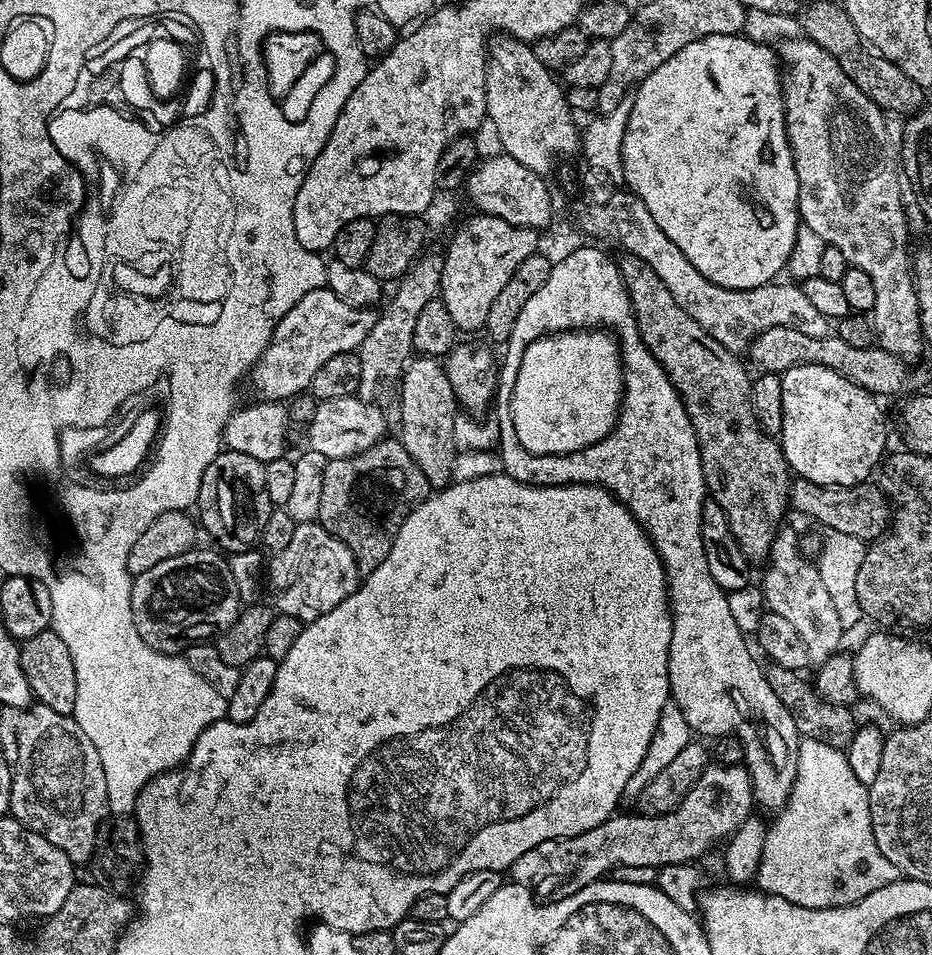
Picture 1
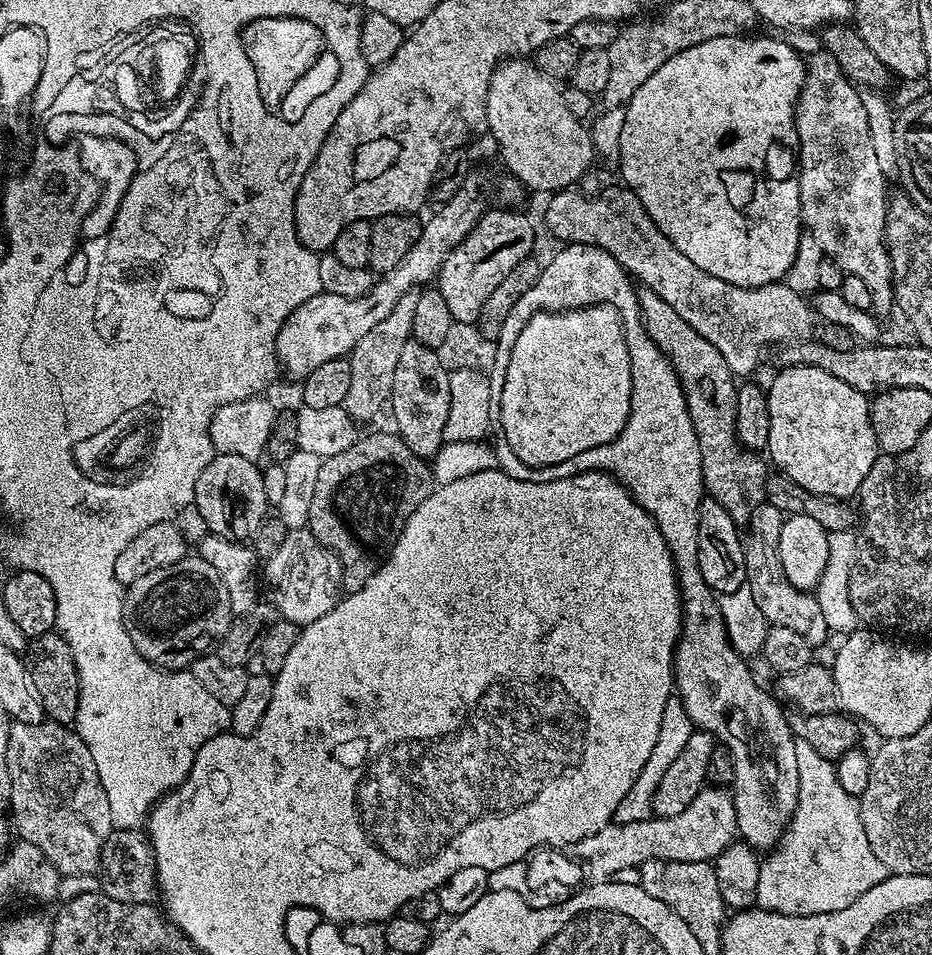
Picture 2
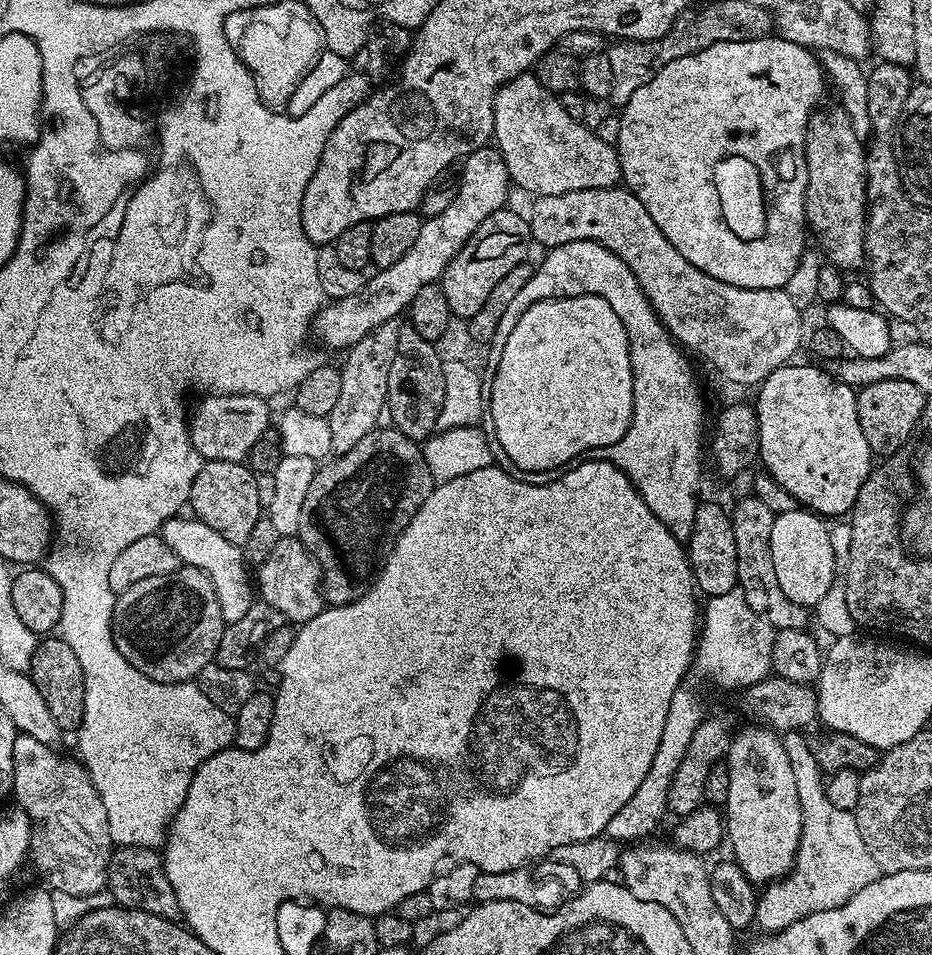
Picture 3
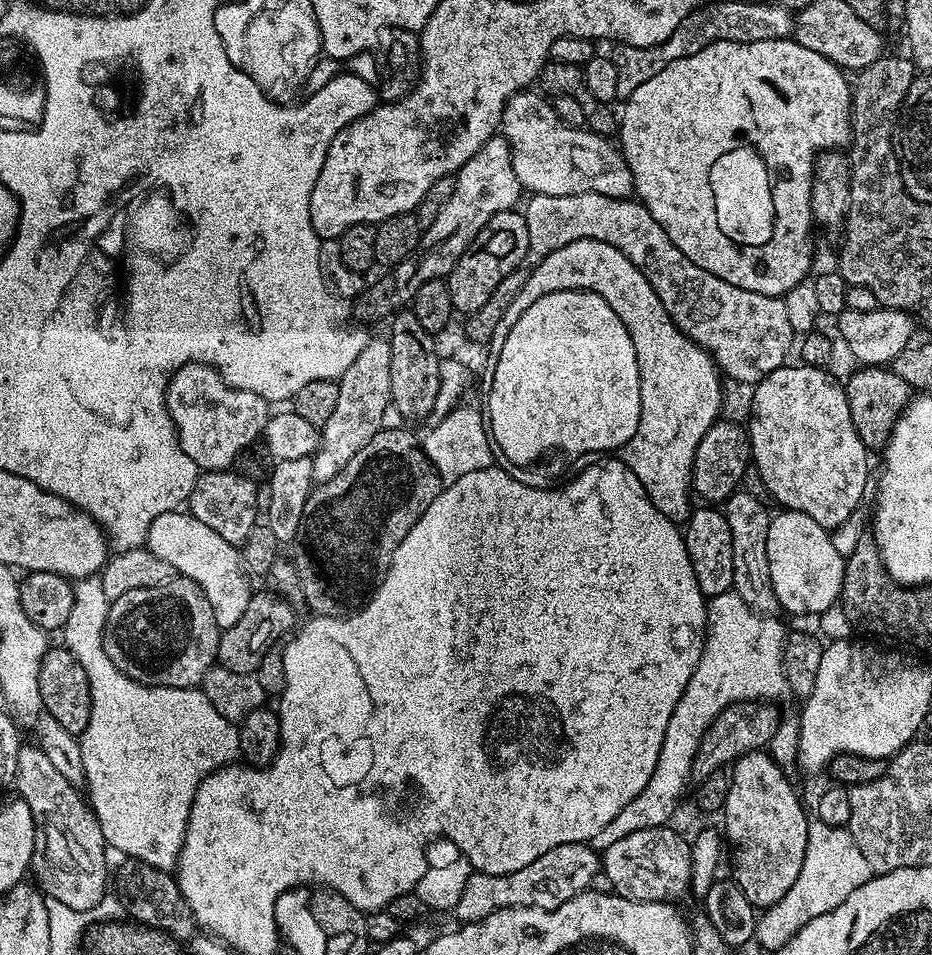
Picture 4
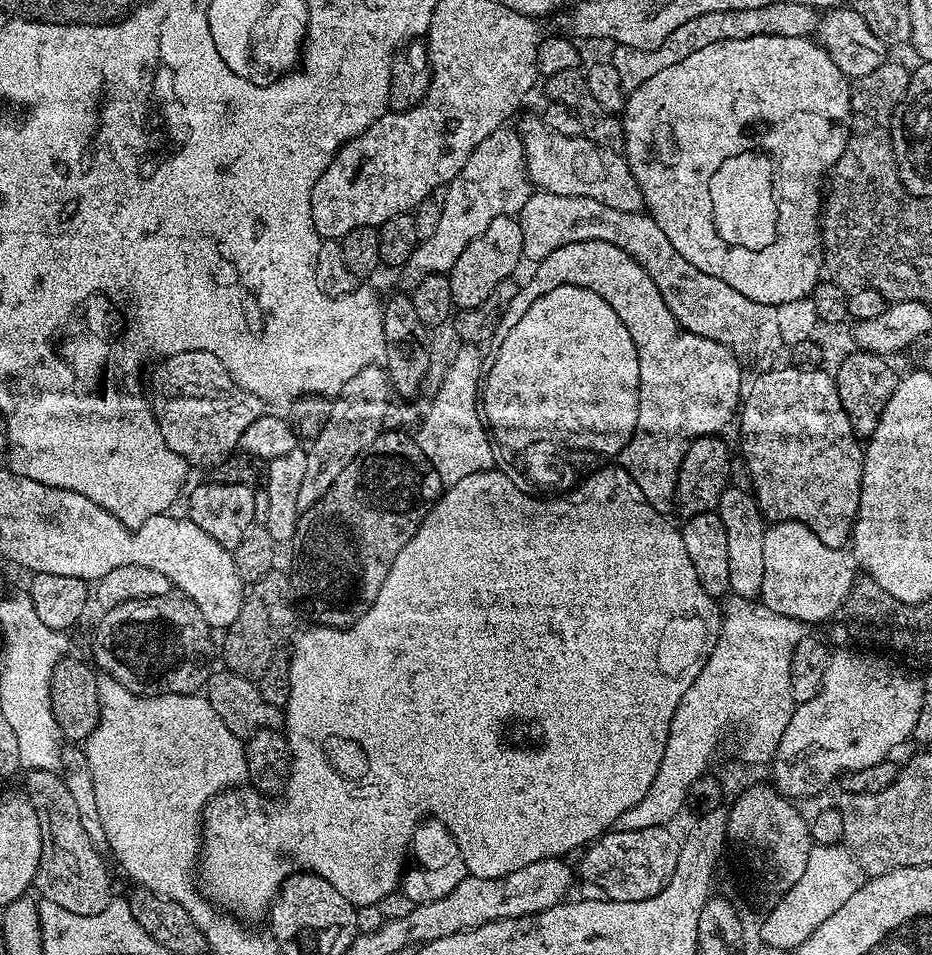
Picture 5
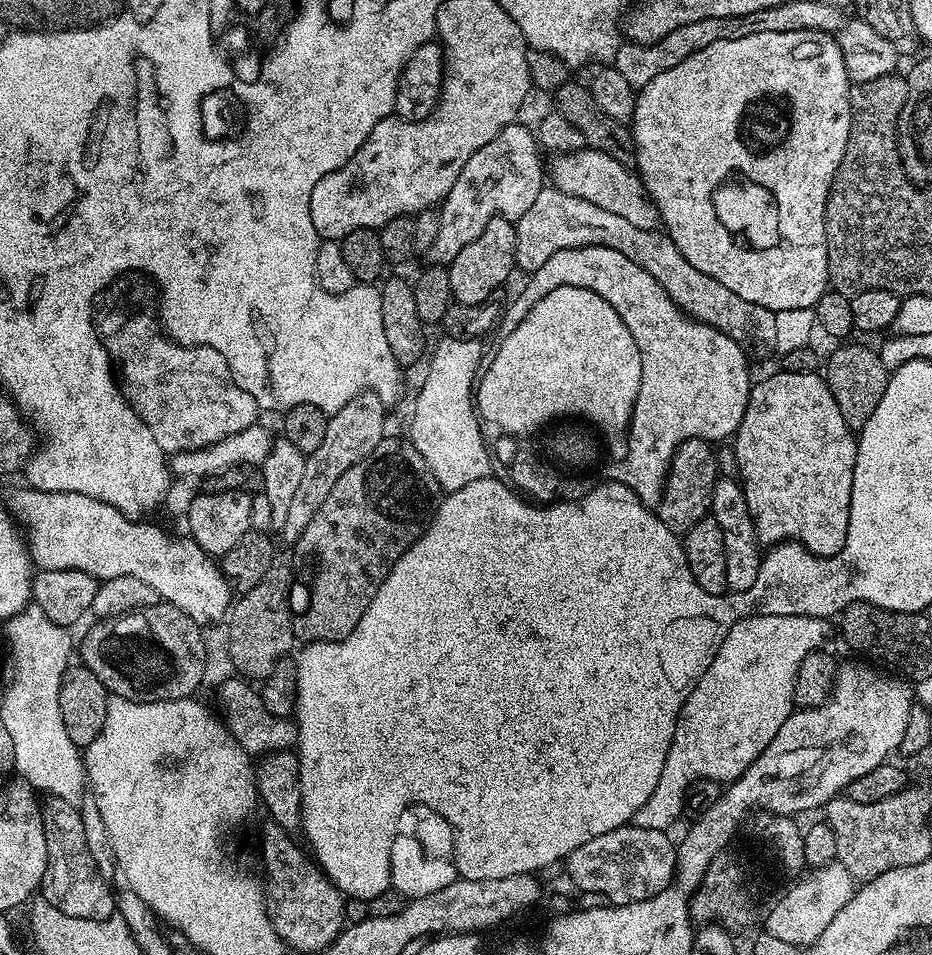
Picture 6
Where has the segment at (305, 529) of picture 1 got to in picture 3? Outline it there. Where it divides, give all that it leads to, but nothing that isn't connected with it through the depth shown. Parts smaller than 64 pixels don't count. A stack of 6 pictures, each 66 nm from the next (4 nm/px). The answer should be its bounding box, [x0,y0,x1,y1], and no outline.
[258,536,326,626]

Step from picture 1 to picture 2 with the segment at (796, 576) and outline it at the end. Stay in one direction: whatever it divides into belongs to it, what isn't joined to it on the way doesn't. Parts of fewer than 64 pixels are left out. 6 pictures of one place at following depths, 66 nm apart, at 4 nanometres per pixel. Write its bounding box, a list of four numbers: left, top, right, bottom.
[743,502,830,646]

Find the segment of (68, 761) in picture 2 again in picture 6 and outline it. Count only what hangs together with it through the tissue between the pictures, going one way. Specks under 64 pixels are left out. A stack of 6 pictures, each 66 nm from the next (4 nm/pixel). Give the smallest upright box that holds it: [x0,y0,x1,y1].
[39,796,116,919]

